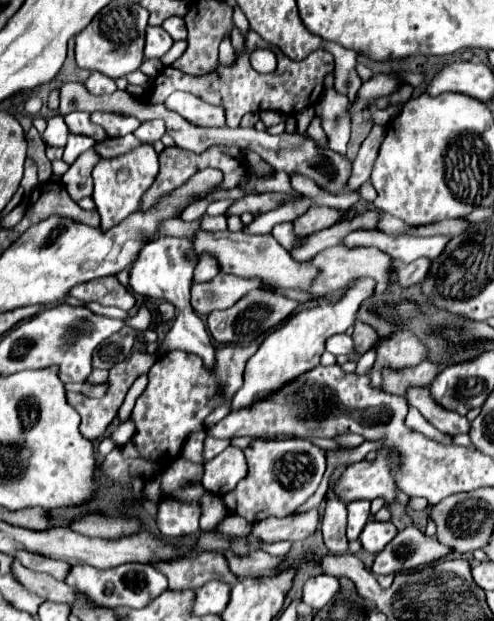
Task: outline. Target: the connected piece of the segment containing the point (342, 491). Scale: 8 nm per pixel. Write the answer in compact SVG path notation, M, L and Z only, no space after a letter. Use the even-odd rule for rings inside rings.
M387 451L377 453L375 461L359 461L347 467L343 475L335 481L335 495L343 503L357 499L375 499L383 497L387 503L395 501L395 481L391 469L397 465L397 459L387 455Z

